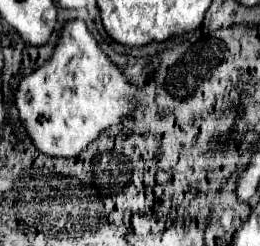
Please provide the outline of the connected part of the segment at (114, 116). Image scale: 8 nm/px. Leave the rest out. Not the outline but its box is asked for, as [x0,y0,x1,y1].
[16,20,138,158]

